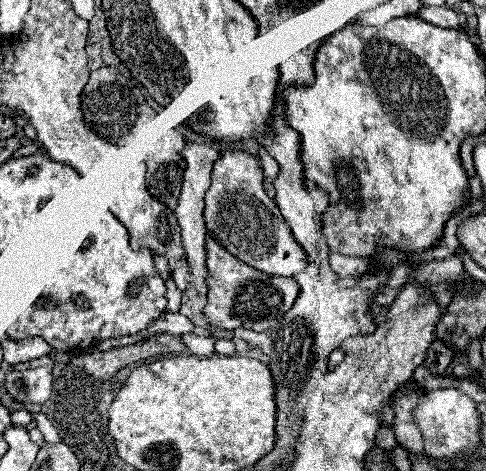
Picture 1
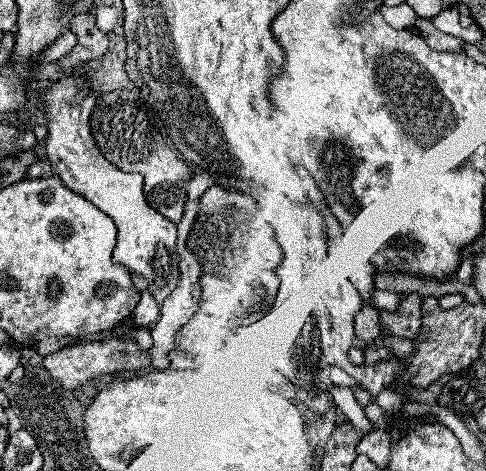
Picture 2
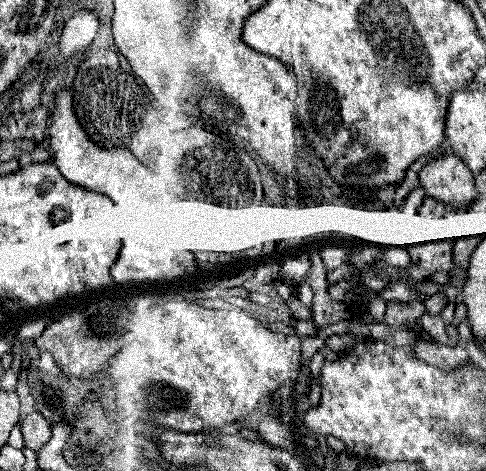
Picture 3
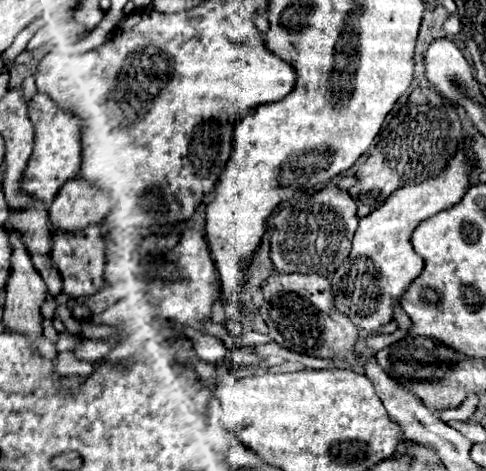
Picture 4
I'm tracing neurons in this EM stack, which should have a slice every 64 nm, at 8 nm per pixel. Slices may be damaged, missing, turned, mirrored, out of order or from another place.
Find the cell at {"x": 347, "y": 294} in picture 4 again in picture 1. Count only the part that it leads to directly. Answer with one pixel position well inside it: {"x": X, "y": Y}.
{"x": 43, "y": 76}

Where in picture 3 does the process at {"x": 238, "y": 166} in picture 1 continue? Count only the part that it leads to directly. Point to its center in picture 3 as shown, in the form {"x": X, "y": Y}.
{"x": 216, "y": 177}

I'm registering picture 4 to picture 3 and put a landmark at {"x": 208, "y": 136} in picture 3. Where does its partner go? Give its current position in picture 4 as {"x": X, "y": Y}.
{"x": 318, "y": 193}

